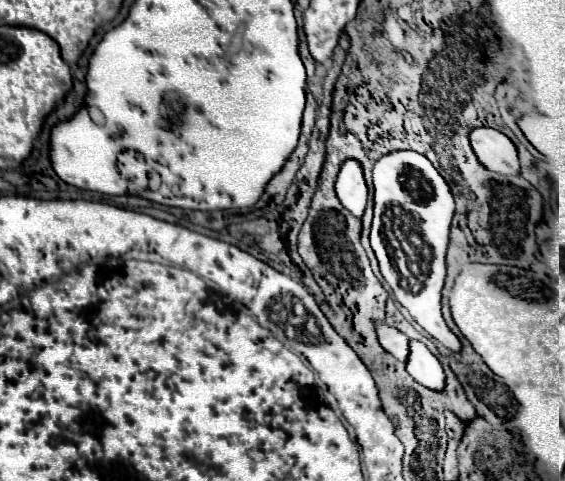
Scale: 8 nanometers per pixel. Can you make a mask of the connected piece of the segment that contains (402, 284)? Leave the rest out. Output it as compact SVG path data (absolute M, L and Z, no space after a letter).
M399 150L379 158L373 166L373 186L375 186L375 216L371 226L371 248L377 256L379 270L393 290L395 300L409 310L413 320L435 340L453 352L461 350L459 338L447 328L441 316L441 288L445 280L445 250L449 242L449 226L455 210L455 202L445 178L433 168L433 164L419 152Z

